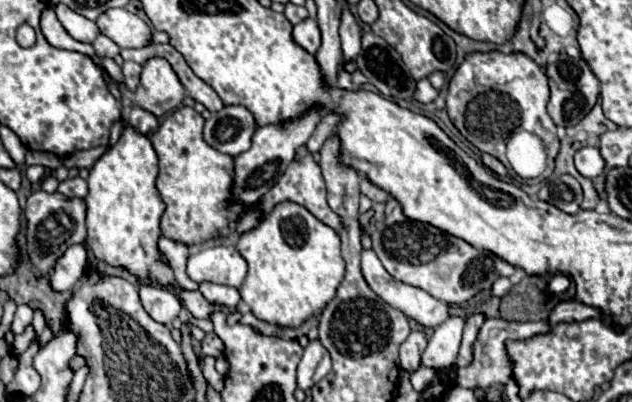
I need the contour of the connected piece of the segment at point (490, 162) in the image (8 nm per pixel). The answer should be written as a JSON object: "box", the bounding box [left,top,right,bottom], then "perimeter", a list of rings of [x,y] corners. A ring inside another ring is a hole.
{"box":[482,154,508,176],"perimeter":[[[482,154],[482,162],[484,162],[492,172],[496,172],[498,176],[506,176],[506,174],[508,174],[508,170],[504,168],[504,164],[502,164],[500,160],[496,160],[494,156],[490,156],[490,154]]]}

